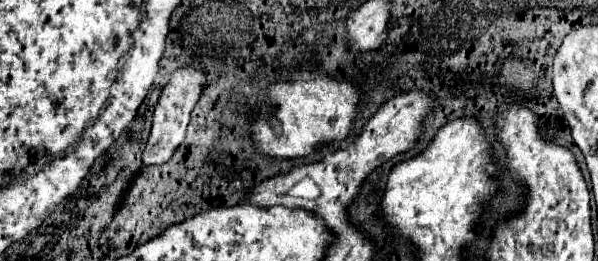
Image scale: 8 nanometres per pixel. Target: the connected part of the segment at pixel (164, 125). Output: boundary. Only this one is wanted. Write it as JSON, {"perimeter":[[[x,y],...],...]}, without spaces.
{"perimeter":[[[192,67],[178,69],[170,77],[170,83],[162,89],[160,101],[158,101],[158,105],[154,109],[152,131],[150,131],[146,149],[142,153],[144,165],[162,165],[162,163],[166,163],[172,157],[172,153],[178,149],[178,145],[184,141],[186,127],[190,123],[190,113],[192,113],[192,109],[194,109],[200,93],[202,93],[202,87],[204,87],[204,77],[202,77],[200,71],[196,71]]]}

